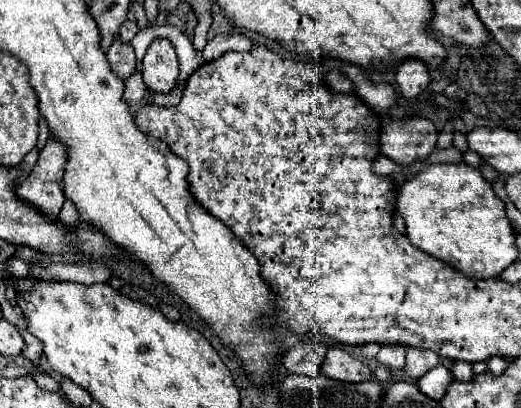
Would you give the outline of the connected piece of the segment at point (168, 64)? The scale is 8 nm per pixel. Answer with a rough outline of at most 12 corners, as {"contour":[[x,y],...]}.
{"contour":[[155,39],[143,57],[143,81],[169,93],[179,63],[169,39]]}

